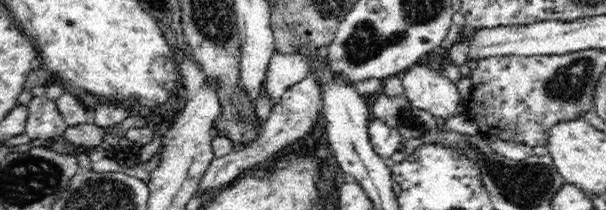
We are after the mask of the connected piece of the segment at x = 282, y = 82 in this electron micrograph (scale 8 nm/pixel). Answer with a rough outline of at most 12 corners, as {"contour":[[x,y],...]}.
{"contour":[[329,46],[310,60],[300,53],[270,59],[265,91],[276,106],[288,87],[302,81],[316,57],[324,59]]}

